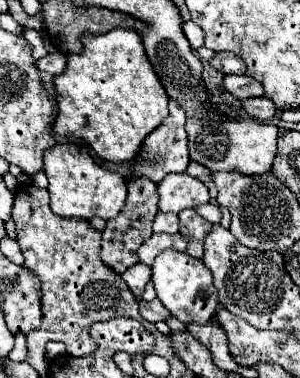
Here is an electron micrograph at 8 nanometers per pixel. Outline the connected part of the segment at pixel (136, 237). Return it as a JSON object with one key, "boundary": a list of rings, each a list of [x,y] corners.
{"boundary":[[[131,177],[127,187],[129,187],[129,195],[127,195],[125,207],[121,209],[121,213],[115,219],[107,221],[107,227],[103,231],[103,245],[101,245],[101,259],[105,261],[105,265],[113,267],[117,273],[127,271],[131,265],[135,265],[139,261],[137,249],[153,233],[151,225],[153,225],[153,219],[159,211],[157,183],[153,183],[151,179],[133,179]]]}

